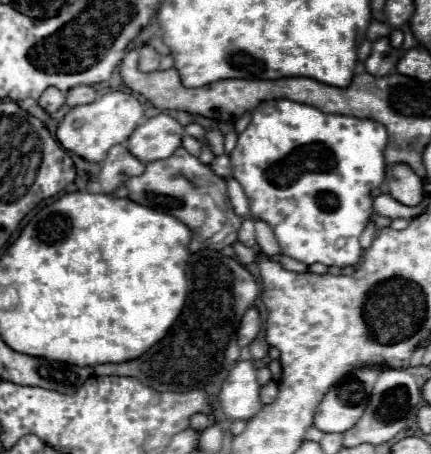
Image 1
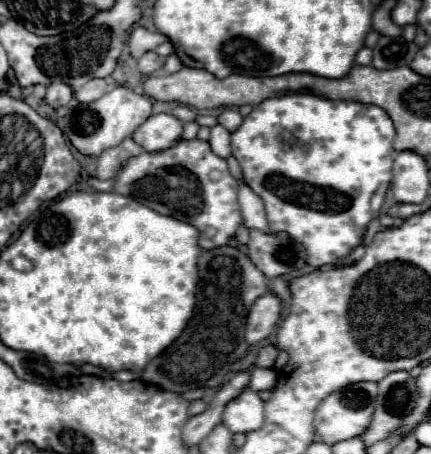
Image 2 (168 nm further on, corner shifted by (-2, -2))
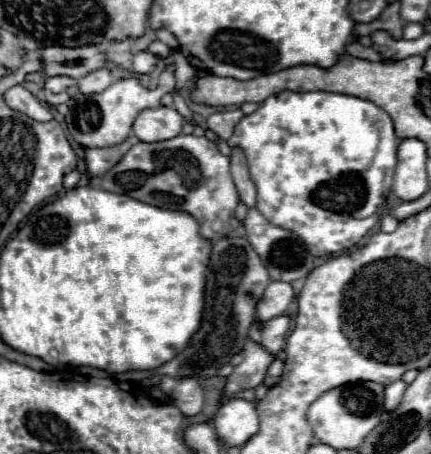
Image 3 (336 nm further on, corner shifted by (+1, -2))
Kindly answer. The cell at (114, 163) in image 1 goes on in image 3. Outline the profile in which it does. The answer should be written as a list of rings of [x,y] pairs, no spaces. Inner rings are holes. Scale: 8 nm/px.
[[[129,137],[119,145],[113,147],[105,147],[105,149],[85,149],[85,161],[87,161],[87,169],[91,175],[99,177],[105,175],[113,165],[117,165],[121,161],[121,157],[125,155],[125,151],[129,151],[129,147],[133,147],[135,143],[139,143],[137,137]]]

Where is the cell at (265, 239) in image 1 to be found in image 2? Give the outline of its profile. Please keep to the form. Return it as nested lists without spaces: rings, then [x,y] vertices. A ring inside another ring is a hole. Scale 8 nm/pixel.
[[[240,183],[238,201],[240,201],[240,209],[242,209],[242,217],[244,217],[246,227],[258,229],[258,231],[270,231],[266,215],[264,215],[262,199],[244,183]]]

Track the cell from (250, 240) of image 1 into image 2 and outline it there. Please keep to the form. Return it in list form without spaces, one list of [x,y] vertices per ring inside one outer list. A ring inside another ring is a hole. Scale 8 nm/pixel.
[[[250,229],[248,257],[266,277],[278,277],[306,265],[306,253],[300,243],[284,233],[268,235],[258,229]]]

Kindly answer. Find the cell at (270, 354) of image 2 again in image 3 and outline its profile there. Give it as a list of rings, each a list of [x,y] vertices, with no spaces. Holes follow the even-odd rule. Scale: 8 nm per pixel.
[[[277,315],[269,319],[269,323],[263,325],[261,329],[261,343],[267,351],[277,355],[285,347],[285,339],[291,327],[291,317],[289,315]]]

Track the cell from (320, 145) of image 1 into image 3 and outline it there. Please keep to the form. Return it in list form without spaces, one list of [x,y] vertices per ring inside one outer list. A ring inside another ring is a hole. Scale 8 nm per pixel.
[[[283,91],[263,101],[255,113],[245,115],[237,123],[229,145],[241,147],[247,157],[249,173],[257,187],[255,207],[263,217],[301,237],[315,257],[327,257],[355,247],[377,223],[377,207],[385,203],[391,189],[399,141],[391,117],[371,101],[327,91]]]

